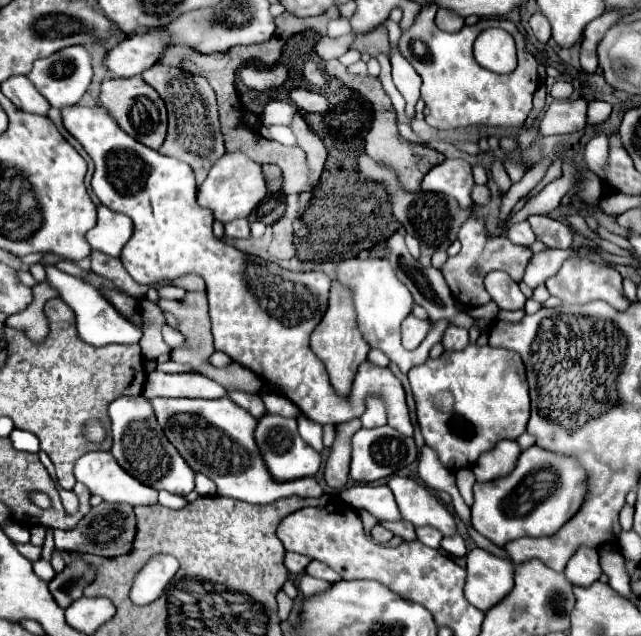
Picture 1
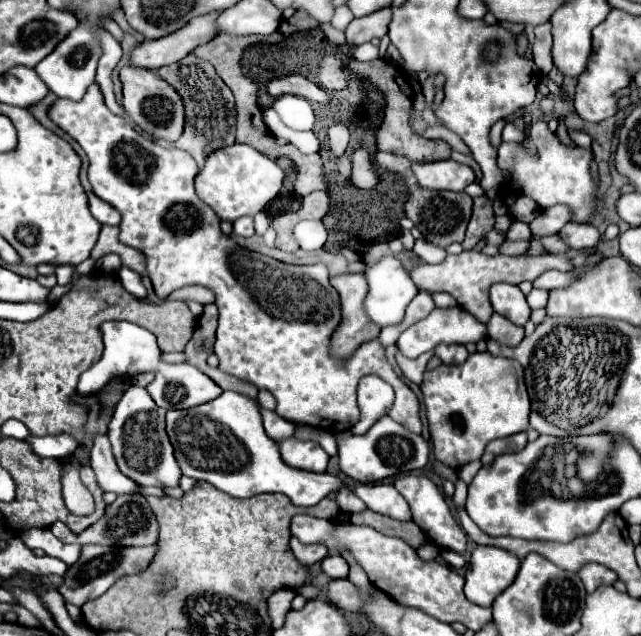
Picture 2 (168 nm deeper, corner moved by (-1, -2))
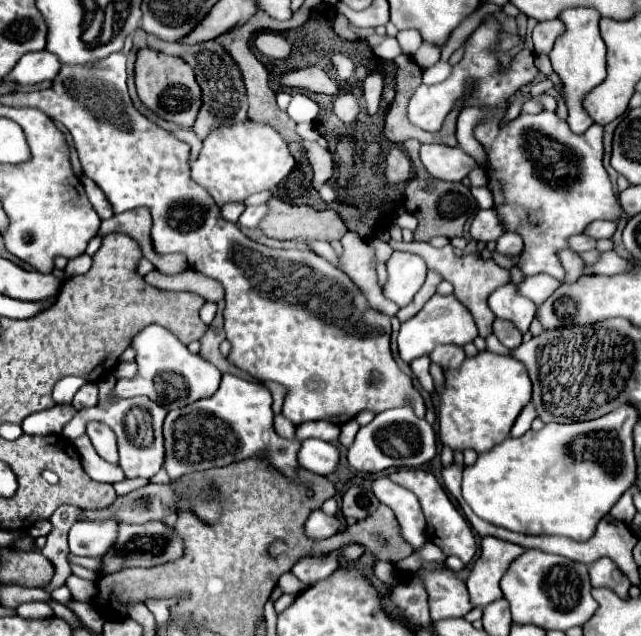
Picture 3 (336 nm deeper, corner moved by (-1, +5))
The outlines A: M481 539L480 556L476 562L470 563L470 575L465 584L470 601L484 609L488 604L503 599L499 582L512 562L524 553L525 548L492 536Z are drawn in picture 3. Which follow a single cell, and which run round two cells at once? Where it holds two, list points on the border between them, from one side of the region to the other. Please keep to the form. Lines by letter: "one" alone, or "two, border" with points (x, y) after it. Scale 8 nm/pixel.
A: one

